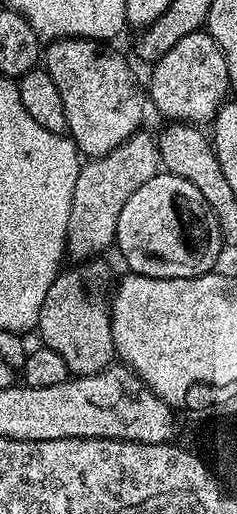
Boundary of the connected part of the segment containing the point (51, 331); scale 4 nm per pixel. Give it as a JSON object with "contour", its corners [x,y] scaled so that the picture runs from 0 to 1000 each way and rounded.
{"contour":[[[354,504],[325,523],[274,521],[236,533],[194,582],[177,582],[160,648],[186,656],[236,656],[211,675],[262,691],[291,714],[321,714],[367,695],[405,695],[409,712],[477,708],[473,695],[498,681],[494,665],[473,661],[473,613],[464,580],[481,570],[481,539],[451,531],[456,516],[422,504]]]}

